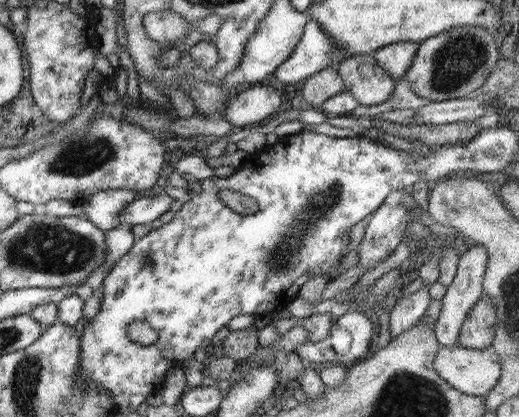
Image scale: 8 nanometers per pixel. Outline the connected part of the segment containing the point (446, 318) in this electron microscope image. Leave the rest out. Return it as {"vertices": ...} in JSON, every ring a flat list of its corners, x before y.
{"vertices":[[472,243,466,252,459,258,457,273,452,283,447,286,446,294,441,299,442,310,435,322,435,337,439,346,457,346,459,344,459,334,461,326,466,320,470,309,484,295,483,276,487,267,488,253,481,244]]}

